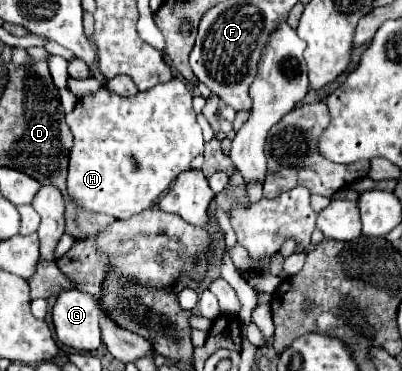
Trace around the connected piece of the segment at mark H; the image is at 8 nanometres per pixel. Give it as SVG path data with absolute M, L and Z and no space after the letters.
M171 79L149 91L139 91L137 97L121 97L111 93L105 85L97 93L81 97L75 109L65 117L75 137L69 159L67 191L77 199L77 205L97 213L107 213L115 219L129 219L151 207L169 183L179 173L187 171L189 163L203 153L201 127L195 119L191 99L193 93L181 79Z

